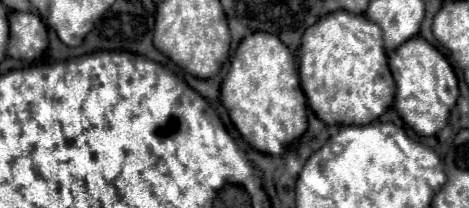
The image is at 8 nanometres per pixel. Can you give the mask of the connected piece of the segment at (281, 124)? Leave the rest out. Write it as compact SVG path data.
M254 32L240 42L222 82L220 100L238 132L262 154L284 154L286 148L308 128L306 96L300 88L296 60L288 46L268 32Z

